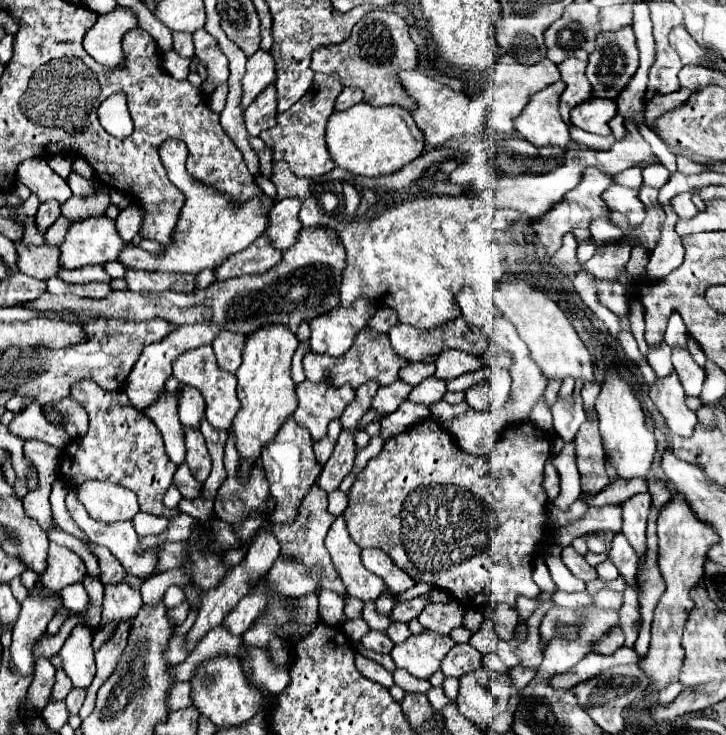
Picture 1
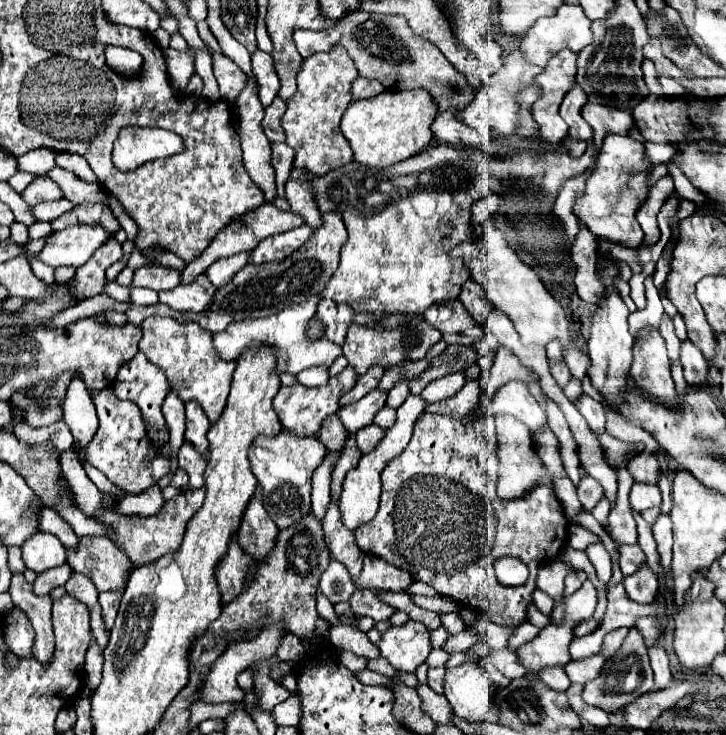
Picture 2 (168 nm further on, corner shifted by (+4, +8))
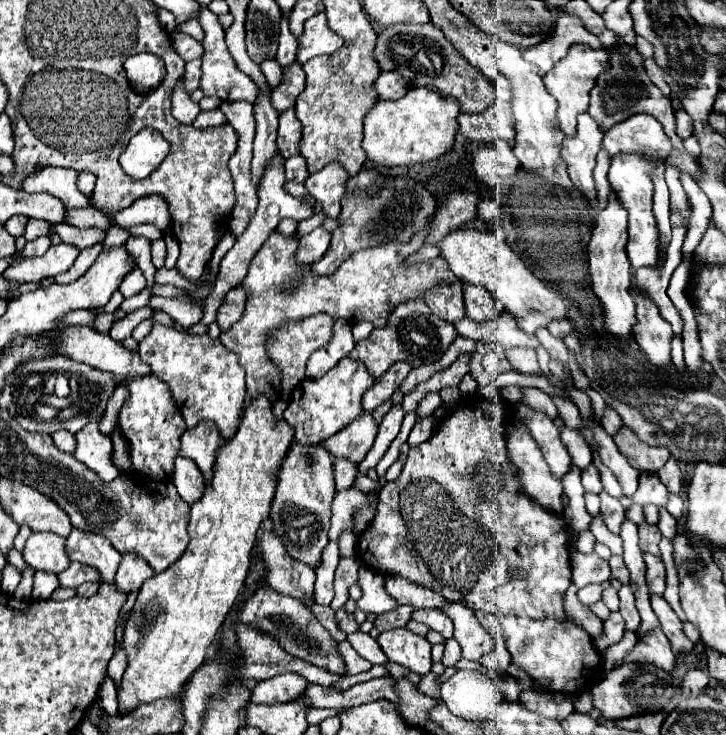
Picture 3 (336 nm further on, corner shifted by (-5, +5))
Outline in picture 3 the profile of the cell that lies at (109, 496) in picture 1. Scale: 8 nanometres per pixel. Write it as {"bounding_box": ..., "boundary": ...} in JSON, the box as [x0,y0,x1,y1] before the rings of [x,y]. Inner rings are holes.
{"bounding_box":[75,420,119,482],"boundary":[[[93,420],[93,424],[87,424],[81,432],[75,434],[75,458],[97,472],[101,480],[111,482],[119,476],[119,470],[111,464],[111,438],[99,430],[99,422],[101,420]]]}

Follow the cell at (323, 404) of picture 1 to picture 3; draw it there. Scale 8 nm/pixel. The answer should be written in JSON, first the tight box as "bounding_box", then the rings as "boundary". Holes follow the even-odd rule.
{"bounding_box":[283,358,373,444],"boundary":[[[343,358],[337,366],[333,366],[323,378],[311,380],[305,378],[291,396],[291,404],[283,412],[285,420],[295,430],[295,440],[299,444],[321,444],[329,436],[337,434],[341,428],[345,428],[351,420],[355,420],[361,414],[361,396],[367,388],[373,386],[373,376],[367,372],[367,368],[351,358]]]}

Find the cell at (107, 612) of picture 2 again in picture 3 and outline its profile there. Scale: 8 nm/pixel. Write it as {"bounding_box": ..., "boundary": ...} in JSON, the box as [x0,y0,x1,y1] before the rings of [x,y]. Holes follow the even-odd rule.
{"bounding_box":[115,554,153,594],"boundary":[[[129,554],[129,556],[123,556],[123,560],[121,560],[121,566],[115,576],[115,586],[119,592],[129,594],[129,592],[141,588],[143,580],[147,580],[149,576],[153,576],[153,570],[149,568],[149,564],[145,564],[145,560],[139,560],[137,556]]]}

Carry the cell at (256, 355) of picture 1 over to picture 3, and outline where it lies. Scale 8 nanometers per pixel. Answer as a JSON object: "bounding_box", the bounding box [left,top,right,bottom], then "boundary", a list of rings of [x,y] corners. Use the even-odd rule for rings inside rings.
{"bounding_box":[117,400,293,716],"boundary":[[[249,400],[241,416],[241,424],[231,440],[227,440],[217,450],[217,460],[213,466],[213,480],[205,488],[203,498],[191,506],[189,522],[189,546],[185,554],[173,562],[165,572],[151,576],[139,590],[135,606],[129,614],[123,634],[123,650],[127,654],[127,668],[123,680],[117,688],[119,716],[129,716],[139,706],[177,696],[189,676],[205,662],[207,650],[213,646],[219,628],[223,626],[227,614],[235,606],[241,588],[245,586],[247,572],[251,568],[251,550],[261,528],[261,522],[269,516],[269,504],[275,492],[275,472],[281,466],[293,442],[293,428],[285,420],[273,416],[273,404],[269,400]]]}

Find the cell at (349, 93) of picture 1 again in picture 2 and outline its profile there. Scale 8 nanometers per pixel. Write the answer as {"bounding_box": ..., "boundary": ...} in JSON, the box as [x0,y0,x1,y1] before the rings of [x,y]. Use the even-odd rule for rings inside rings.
{"bounding_box":[352,77,386,99],"boundary":[[[358,77],[356,81],[354,81],[354,85],[352,85],[352,95],[354,95],[354,99],[370,99],[370,97],[376,97],[376,95],[380,95],[380,93],[384,93],[386,91],[386,87],[380,83],[380,81],[376,81],[376,79],[364,79],[364,77]]]}

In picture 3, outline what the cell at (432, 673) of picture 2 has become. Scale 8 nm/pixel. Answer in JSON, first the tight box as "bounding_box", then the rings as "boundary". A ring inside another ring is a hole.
{"bounding_box":[417,672,443,698],"boundary":[[[429,672],[429,674],[423,676],[423,680],[419,682],[417,688],[419,688],[423,694],[427,694],[427,696],[439,698],[439,696],[441,696],[441,684],[443,684],[443,682],[441,682],[441,676]]]}

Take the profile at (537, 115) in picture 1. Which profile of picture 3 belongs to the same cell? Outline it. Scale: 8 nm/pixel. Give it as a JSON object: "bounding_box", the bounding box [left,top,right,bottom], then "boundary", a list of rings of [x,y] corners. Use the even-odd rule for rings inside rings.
{"bounding_box":[543,44,607,136],"boundary":[[[575,44],[573,48],[569,48],[567,56],[561,58],[553,70],[543,78],[545,82],[545,88],[547,92],[559,102],[559,108],[557,108],[557,120],[559,120],[559,126],[563,130],[565,136],[573,136],[575,132],[575,118],[579,112],[587,110],[587,104],[589,104],[589,90],[593,88],[597,76],[607,68],[607,52],[605,50],[591,50],[589,46],[583,46],[583,44]]]}

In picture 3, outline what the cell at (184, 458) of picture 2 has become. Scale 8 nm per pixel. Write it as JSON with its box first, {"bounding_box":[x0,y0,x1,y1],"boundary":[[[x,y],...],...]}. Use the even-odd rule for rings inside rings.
{"bounding_box":[173,456,205,504],"boundary":[[[179,456],[175,460],[175,472],[173,472],[173,484],[179,492],[179,496],[187,504],[195,504],[205,490],[205,478],[203,472],[193,464],[193,460]]]}

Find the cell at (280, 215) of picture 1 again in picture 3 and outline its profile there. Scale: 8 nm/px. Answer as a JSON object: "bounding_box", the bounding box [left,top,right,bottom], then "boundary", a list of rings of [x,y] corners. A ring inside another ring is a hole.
{"bounding_box":[305,164,347,220],"boundary":[[[331,164],[331,168],[323,168],[317,174],[311,174],[305,180],[307,192],[319,202],[321,212],[327,218],[337,220],[341,212],[341,198],[345,192],[347,174],[339,164]]]}

